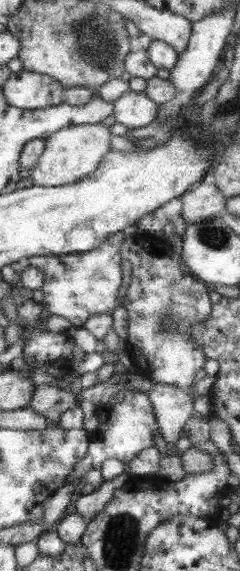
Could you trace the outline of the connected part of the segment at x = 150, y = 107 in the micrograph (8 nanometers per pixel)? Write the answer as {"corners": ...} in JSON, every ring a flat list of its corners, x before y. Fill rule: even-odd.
{"corners":[[128,89,113,104,116,121,131,130,149,125,158,119,160,106,145,91,138,92]]}

